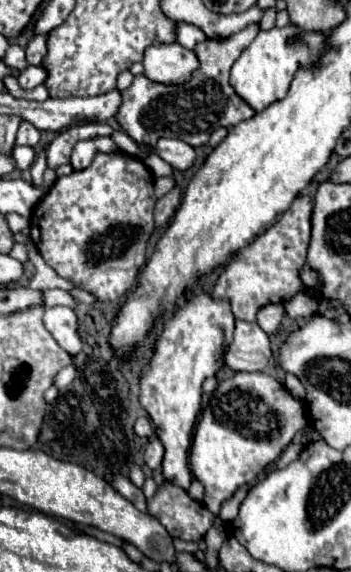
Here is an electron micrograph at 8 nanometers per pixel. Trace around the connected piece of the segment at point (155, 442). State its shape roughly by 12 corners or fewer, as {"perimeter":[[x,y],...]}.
{"perimeter":[[153,435],[145,449],[145,463],[159,469],[163,461],[161,441]]}

